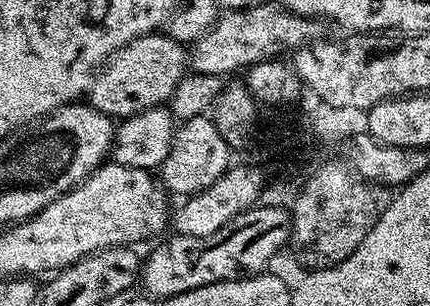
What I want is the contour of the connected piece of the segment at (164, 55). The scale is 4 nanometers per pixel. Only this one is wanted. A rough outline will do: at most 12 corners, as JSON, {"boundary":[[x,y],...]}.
{"boundary":[[167,33],[104,63],[87,101],[113,120],[164,106],[189,62]]}

